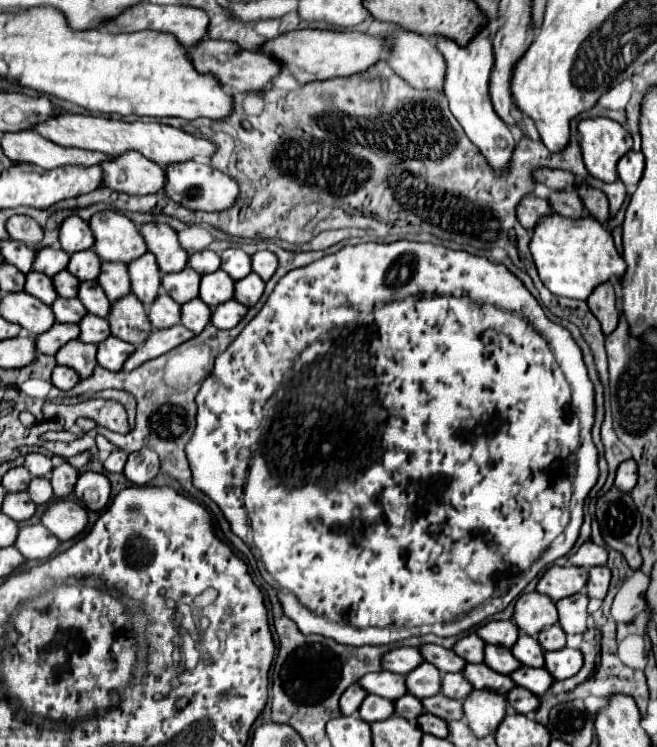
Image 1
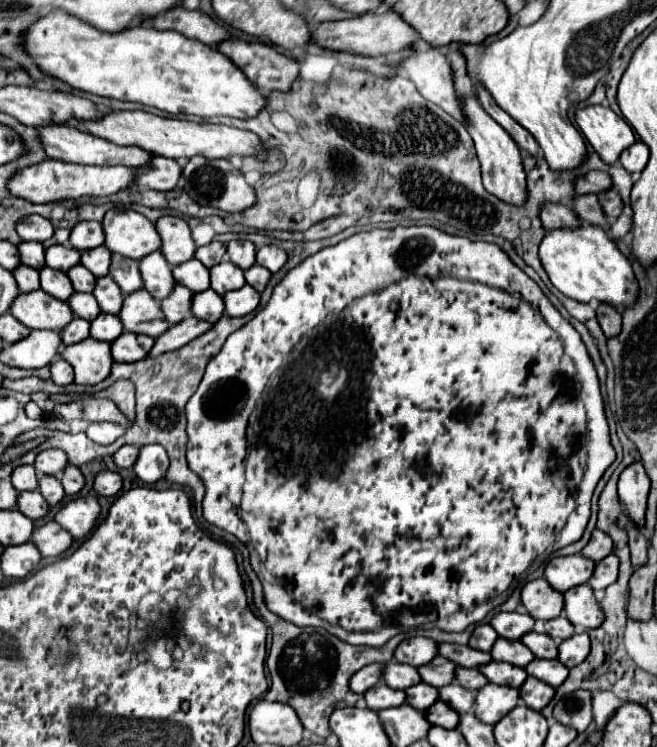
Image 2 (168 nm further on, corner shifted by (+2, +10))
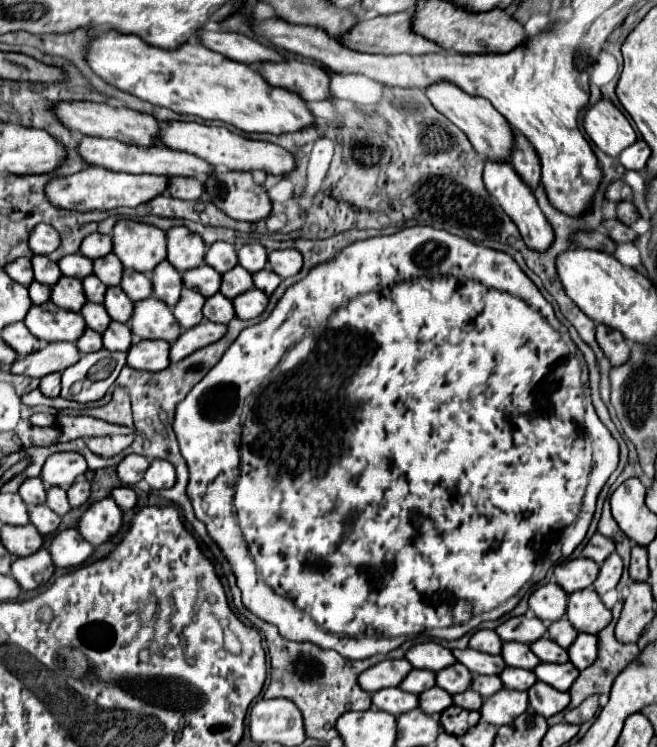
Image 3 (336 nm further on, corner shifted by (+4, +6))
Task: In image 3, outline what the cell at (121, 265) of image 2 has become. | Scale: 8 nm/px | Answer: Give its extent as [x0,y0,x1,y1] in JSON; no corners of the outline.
[121,269,153,301]

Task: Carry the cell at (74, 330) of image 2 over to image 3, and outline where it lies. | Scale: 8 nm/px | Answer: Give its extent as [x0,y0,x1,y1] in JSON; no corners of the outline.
[77,329,103,355]

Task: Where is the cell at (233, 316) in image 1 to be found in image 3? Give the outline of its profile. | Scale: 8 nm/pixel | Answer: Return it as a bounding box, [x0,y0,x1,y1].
[233,289,269,319]

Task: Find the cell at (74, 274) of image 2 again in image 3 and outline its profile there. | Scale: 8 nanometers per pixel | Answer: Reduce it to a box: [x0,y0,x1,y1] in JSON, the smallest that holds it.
[83,275,105,303]

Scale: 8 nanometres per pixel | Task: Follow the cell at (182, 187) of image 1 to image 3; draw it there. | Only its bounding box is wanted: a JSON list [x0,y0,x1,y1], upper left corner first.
[205,171,273,223]

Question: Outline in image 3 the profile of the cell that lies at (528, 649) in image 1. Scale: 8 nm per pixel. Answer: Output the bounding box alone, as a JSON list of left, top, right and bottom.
[529,637,569,663]

